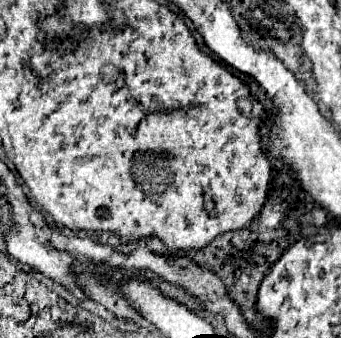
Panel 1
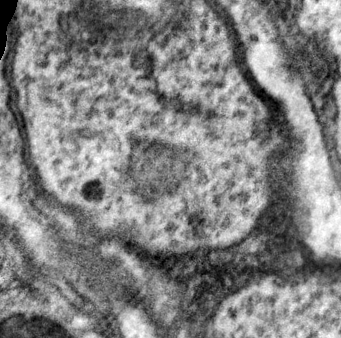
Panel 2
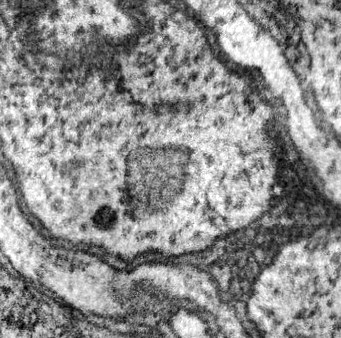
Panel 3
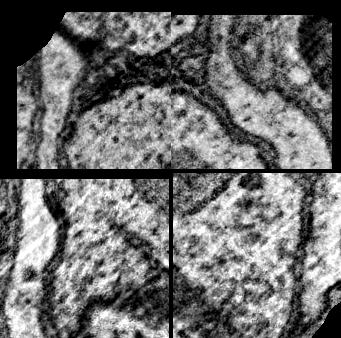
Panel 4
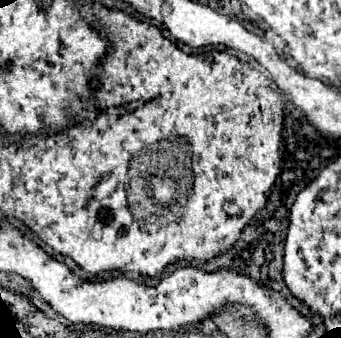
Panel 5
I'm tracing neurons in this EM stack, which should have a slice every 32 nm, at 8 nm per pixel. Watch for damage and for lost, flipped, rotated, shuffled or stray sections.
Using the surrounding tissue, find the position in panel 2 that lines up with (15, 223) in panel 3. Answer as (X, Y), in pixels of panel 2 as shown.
(14, 169)

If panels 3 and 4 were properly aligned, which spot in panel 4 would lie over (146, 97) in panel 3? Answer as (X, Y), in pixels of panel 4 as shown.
(138, 252)

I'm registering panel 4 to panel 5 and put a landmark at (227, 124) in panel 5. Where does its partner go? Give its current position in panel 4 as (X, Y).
(119, 148)

